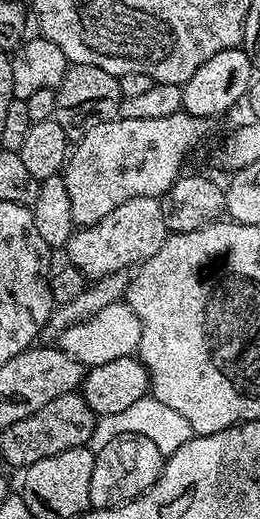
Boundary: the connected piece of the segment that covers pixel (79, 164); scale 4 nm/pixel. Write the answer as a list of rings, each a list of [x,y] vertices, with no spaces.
[[[183,110],[170,114],[170,118],[126,118],[98,122],[94,130],[86,130],[81,140],[75,141],[62,173],[66,182],[66,194],[70,194],[70,214],[73,225],[85,228],[102,222],[110,210],[130,202],[130,198],[166,194],[170,186],[182,174],[184,156],[194,151],[208,136],[209,121],[203,116],[192,116]]]

